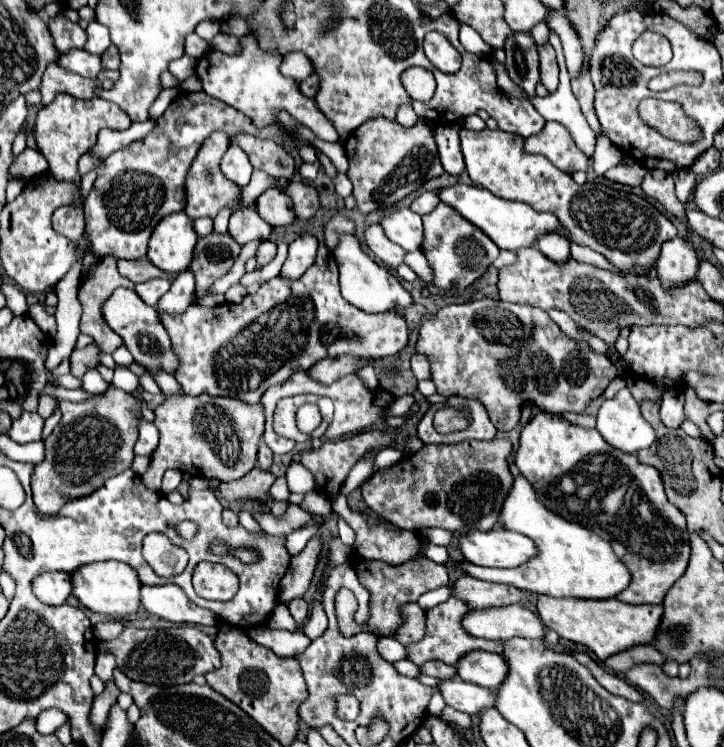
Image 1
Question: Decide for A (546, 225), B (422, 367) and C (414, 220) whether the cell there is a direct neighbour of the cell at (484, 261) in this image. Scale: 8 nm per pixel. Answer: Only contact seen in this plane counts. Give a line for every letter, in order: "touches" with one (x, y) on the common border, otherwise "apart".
A: touches (471, 223)
B: apart
C: touches (422, 232)

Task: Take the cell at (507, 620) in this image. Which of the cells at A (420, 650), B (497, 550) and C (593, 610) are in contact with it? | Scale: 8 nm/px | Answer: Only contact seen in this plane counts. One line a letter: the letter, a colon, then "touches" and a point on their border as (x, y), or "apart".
A: touches (474, 635)
B: apart
C: touches (540, 620)

